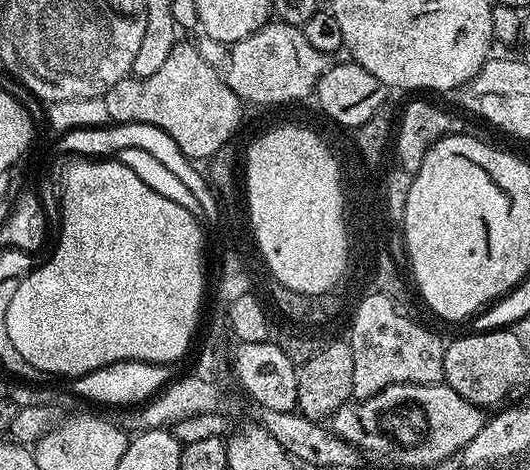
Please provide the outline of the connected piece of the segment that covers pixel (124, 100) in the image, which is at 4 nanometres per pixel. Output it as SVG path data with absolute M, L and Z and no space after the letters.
M183 42L175 43L165 62L153 74L117 82L101 98L105 102L105 110L109 110L109 121L116 124L147 123L149 126L160 127L172 136L188 159L194 162L210 161L217 150L236 139L235 131L239 128L244 108L239 96L233 94L233 90L227 85L220 69L218 72L193 45Z

